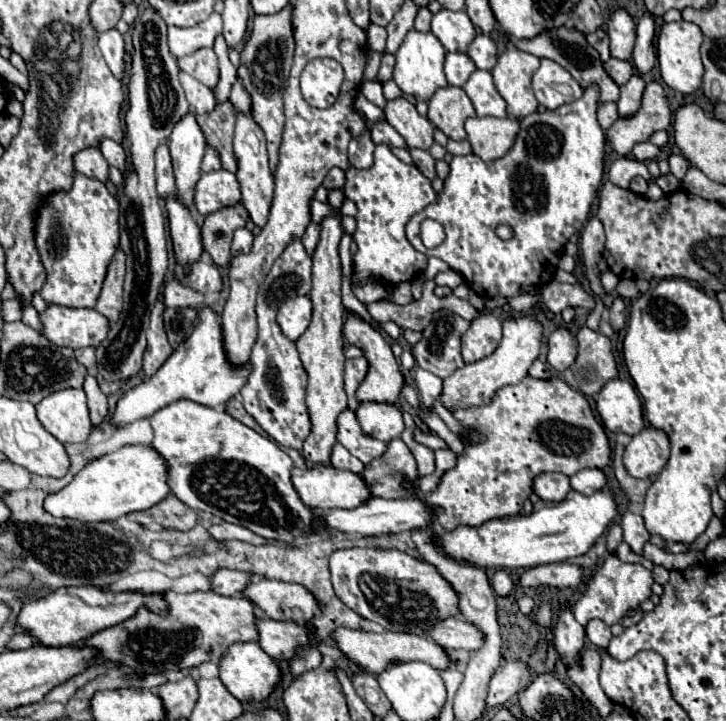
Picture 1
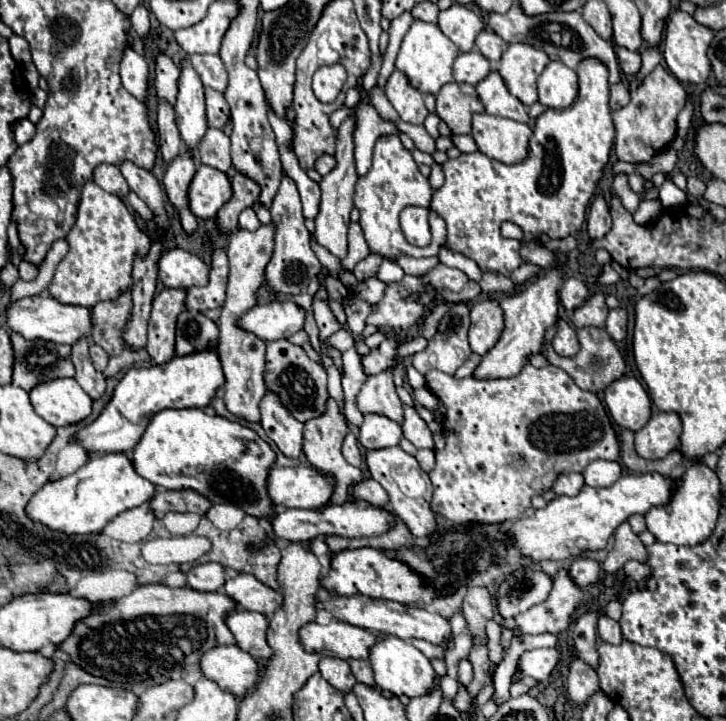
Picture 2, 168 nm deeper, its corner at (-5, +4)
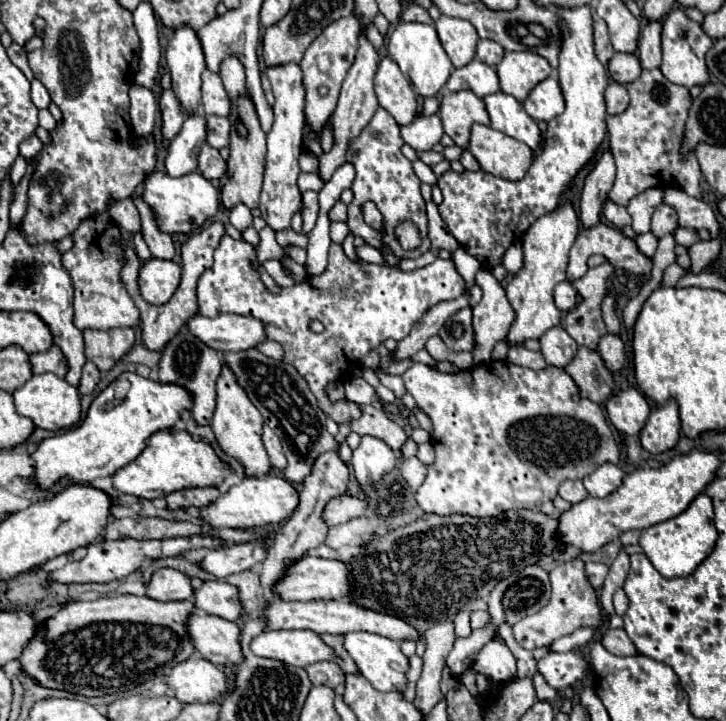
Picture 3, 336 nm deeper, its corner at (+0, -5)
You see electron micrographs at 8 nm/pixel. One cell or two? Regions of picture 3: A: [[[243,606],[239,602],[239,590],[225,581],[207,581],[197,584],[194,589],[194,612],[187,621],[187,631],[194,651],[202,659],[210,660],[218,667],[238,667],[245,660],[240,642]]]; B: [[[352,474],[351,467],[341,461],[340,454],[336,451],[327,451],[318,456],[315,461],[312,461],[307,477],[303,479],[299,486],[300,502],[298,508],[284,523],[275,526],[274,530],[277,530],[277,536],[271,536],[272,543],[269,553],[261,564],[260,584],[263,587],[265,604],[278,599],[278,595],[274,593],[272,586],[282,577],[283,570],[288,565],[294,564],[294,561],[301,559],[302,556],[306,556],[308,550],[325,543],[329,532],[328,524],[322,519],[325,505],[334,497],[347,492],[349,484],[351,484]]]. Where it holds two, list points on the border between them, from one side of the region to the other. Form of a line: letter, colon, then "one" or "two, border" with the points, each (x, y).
A: two, border (194, 609), (204, 610), (210, 614), (219, 615), (238, 622)
B: one

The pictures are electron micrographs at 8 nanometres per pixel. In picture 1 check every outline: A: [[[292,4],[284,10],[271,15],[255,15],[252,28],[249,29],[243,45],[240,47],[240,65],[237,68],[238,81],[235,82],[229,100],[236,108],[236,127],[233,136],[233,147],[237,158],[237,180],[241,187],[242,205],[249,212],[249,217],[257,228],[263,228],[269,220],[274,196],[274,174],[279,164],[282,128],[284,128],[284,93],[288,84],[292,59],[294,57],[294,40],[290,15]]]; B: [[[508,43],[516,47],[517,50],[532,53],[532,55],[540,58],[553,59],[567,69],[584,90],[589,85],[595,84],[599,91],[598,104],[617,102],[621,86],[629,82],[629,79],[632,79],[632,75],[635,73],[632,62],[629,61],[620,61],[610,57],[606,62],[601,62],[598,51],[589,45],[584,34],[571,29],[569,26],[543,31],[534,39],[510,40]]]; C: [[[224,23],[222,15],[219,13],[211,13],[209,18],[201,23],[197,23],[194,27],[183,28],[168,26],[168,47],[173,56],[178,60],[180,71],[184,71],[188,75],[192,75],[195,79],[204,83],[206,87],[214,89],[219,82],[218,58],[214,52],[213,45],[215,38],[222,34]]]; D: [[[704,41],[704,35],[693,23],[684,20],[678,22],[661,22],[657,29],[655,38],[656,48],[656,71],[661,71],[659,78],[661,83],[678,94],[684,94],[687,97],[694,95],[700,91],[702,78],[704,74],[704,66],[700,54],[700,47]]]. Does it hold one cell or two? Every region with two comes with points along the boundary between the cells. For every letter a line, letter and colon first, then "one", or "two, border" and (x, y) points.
A: two, border (238, 80), (249, 97), (250, 103), (247, 113), (262, 131), (268, 167), (272, 173)
B: two, border (603, 63), (602, 67), (608, 76), (620, 87)
C: two, border (211, 48), (203, 46), (190, 54), (181, 56), (178, 60)
D: one

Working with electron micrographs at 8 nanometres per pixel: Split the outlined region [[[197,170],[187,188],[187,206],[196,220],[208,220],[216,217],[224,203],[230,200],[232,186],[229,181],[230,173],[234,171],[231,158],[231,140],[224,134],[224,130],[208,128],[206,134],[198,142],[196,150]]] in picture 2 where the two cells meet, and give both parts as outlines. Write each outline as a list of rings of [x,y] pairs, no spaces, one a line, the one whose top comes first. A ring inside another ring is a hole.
[[[208,128],[206,134],[198,142],[196,150],[197,164],[214,167],[223,173],[232,173],[231,140],[224,134],[224,130]]]
[[[199,164],[187,188],[187,206],[196,220],[216,217],[224,203],[230,200],[230,175],[214,167]]]

